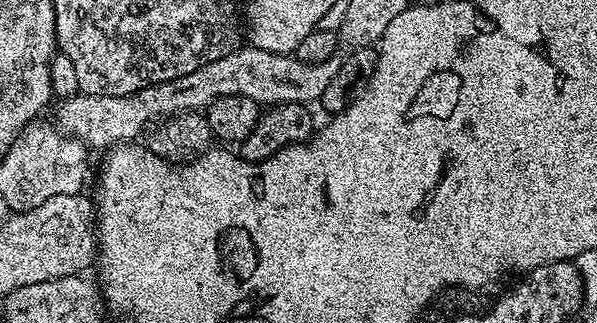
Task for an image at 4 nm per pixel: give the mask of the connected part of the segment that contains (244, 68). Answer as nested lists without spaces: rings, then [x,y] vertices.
[[[245,47],[238,48],[235,52],[223,51],[215,60],[209,60],[192,70],[192,74],[184,74],[168,82],[149,84],[147,88],[141,88],[127,96],[77,94],[59,99],[57,127],[91,149],[106,150],[119,142],[130,142],[141,137],[138,135],[142,128],[151,127],[150,120],[158,122],[180,112],[204,110],[221,96],[252,98],[259,106],[282,103],[305,105],[306,100],[318,102],[324,86],[328,85],[335,72],[326,62],[307,62],[294,54]]]

